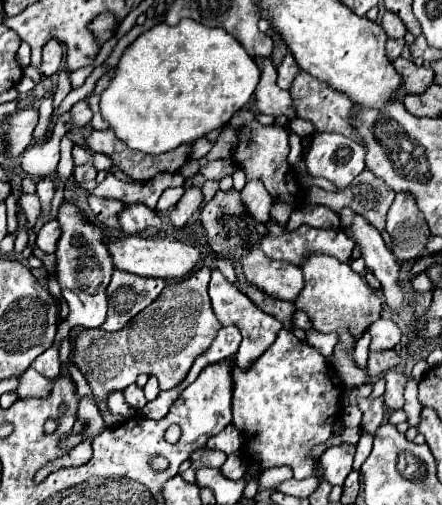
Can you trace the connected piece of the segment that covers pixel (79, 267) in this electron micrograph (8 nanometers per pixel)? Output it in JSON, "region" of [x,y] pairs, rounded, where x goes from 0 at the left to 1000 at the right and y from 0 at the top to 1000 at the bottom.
{"region":[[[140,402],[136,418],[131,418],[131,438],[140,446],[140,469],[131,477],[131,560],[140,568],[145,592],[158,604],[158,624],[154,632],[143,634],[131,646],[122,683],[113,691],[104,691],[90,707],[81,707],[81,715],[72,719],[72,727],[100,743],[104,750],[127,750],[136,743],[136,715],[131,715],[131,683],[145,667],[154,665],[163,648],[190,648],[190,651],[213,651],[226,648],[240,636],[240,620],[244,620],[244,584],[240,584],[240,568],[253,552],[253,513],[244,501],[244,489],[235,481],[235,465],[217,446],[204,446],[190,438],[186,418],[163,406],[163,402]]]}

